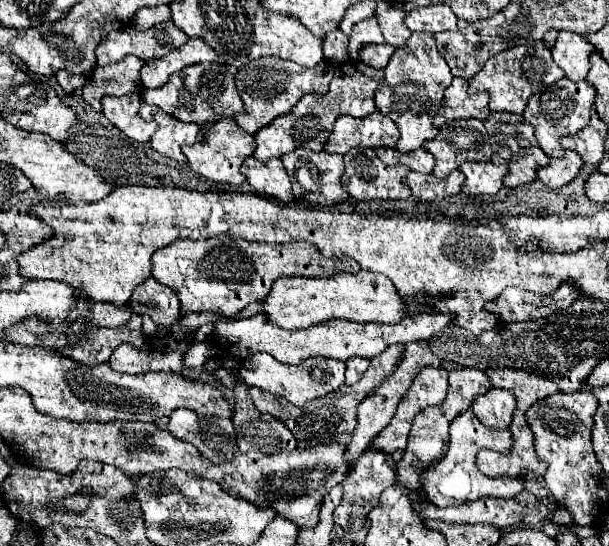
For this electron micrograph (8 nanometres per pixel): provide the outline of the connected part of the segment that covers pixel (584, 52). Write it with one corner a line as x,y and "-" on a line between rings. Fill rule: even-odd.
560,31
551,53
553,53
553,61
565,71
567,79
583,81
587,77
591,65
589,57
593,53
593,47
582,35

